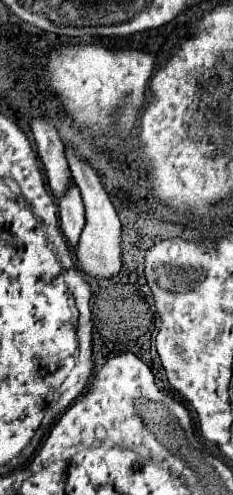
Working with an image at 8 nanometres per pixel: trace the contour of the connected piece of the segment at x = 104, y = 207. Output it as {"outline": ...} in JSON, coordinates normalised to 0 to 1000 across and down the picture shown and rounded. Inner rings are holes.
{"outline":[[[305,293],[279,301],[279,317],[288,317],[288,329],[296,329],[305,354],[330,370],[330,378],[348,382],[348,398],[356,398],[356,414],[365,414],[365,438],[373,438],[348,483],[330,491],[339,539],[373,556],[416,560],[416,564],[485,560],[519,543],[519,451],[511,451],[502,426],[494,426],[459,386],[442,382],[425,354],[391,341],[391,333],[373,325],[356,325],[322,313],[322,301]]]}

